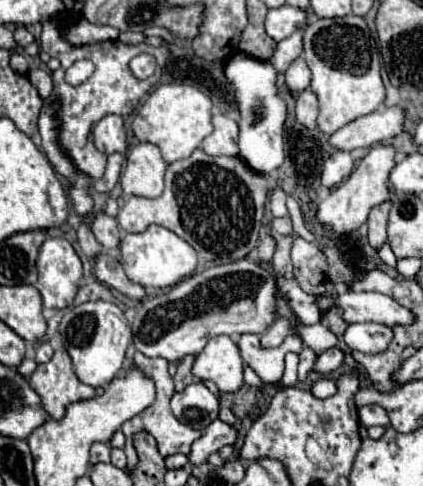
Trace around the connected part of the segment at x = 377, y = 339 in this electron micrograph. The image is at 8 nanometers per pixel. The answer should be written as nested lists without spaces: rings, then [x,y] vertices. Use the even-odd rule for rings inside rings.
[[[351,323],[343,333],[343,341],[351,351],[381,353],[391,343],[391,329],[379,323]]]

